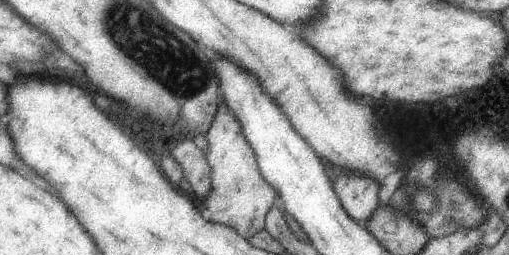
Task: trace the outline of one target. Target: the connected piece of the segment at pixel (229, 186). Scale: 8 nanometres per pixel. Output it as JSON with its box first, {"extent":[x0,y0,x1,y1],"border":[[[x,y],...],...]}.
{"extent":[205,102,280,239],"border":[[[223,102],[219,116],[209,132],[208,158],[214,171],[214,188],[205,200],[212,221],[238,229],[247,239],[268,229],[268,216],[280,203],[280,193],[263,175],[258,154],[246,136],[242,121],[227,102]]]}

